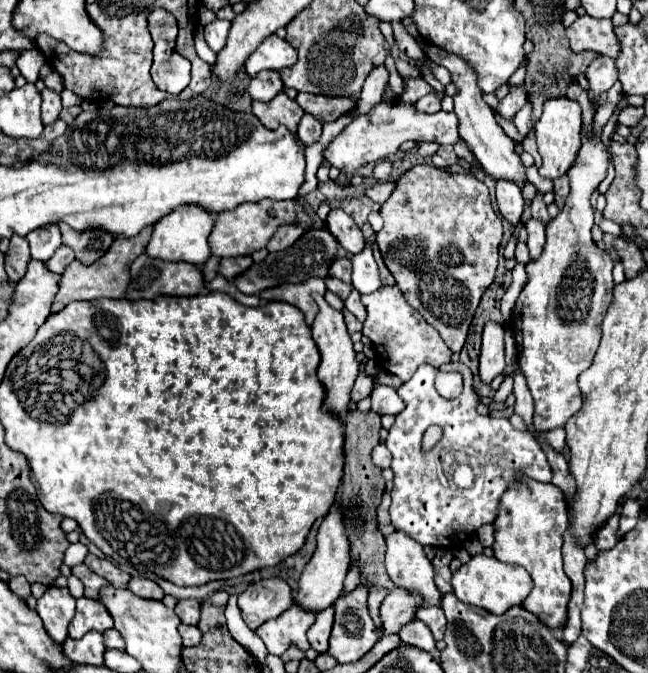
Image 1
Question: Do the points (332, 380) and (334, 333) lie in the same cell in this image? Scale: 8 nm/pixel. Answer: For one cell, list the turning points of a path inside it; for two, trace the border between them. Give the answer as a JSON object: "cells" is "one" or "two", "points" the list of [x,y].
{"cells":"one","points":[[335,358]]}

